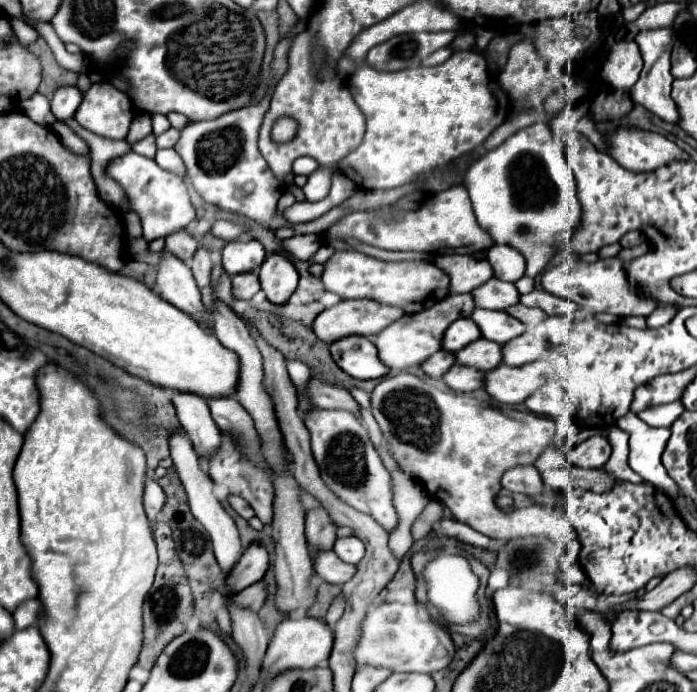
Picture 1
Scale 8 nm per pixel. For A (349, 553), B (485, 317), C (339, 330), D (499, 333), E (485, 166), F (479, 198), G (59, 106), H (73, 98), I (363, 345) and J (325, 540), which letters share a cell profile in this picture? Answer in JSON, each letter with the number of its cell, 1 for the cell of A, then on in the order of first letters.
{"A":1,"B":2,"C":3,"D":2,"E":4,"F":4,"G":5,"H":5,"I":6,"J":7}

